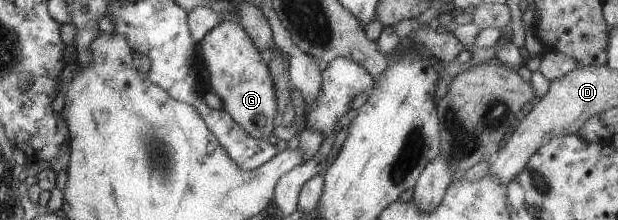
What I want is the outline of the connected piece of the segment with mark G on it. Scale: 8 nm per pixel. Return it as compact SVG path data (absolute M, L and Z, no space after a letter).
M223 20L208 30L197 43L206 70L207 88L221 98L222 110L251 137L271 138L272 118L276 114L275 90L267 69L267 60L252 44L244 29L234 21Z

